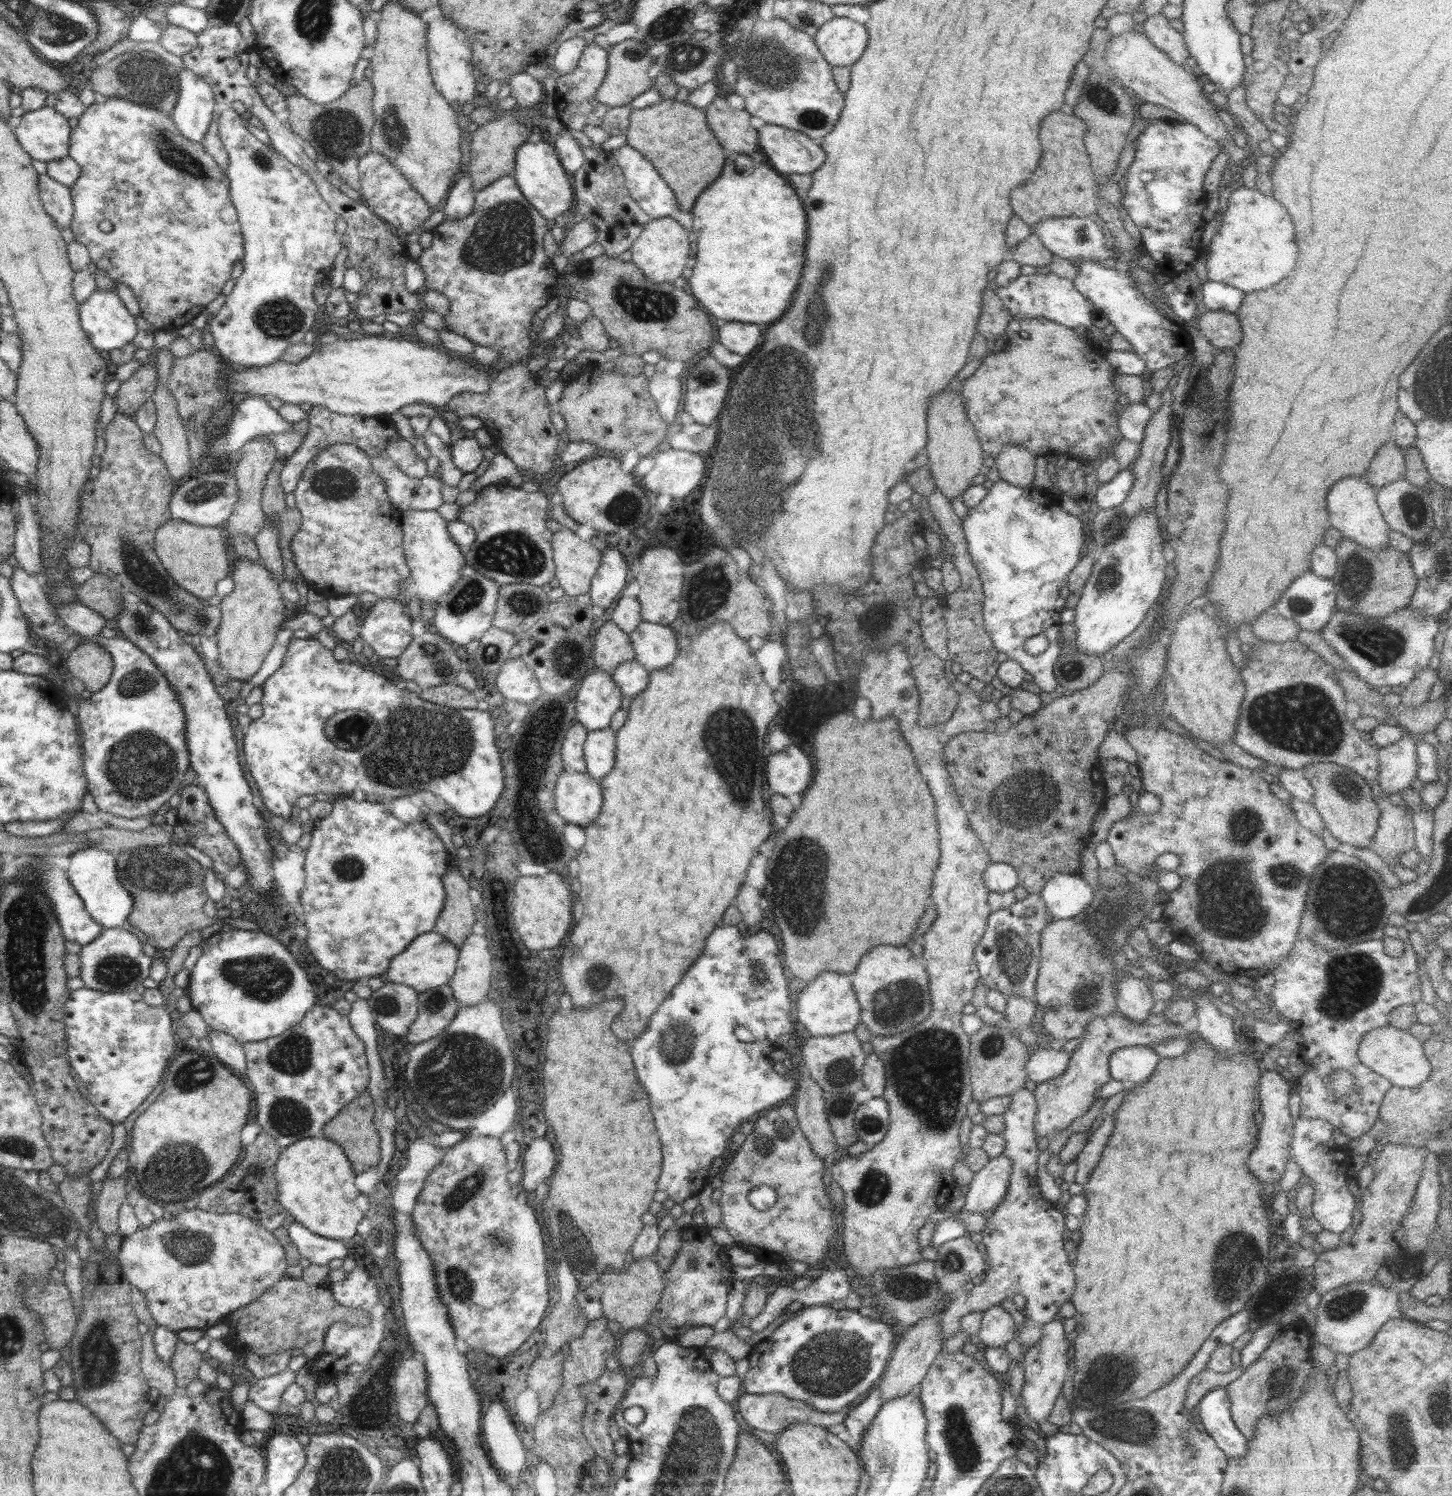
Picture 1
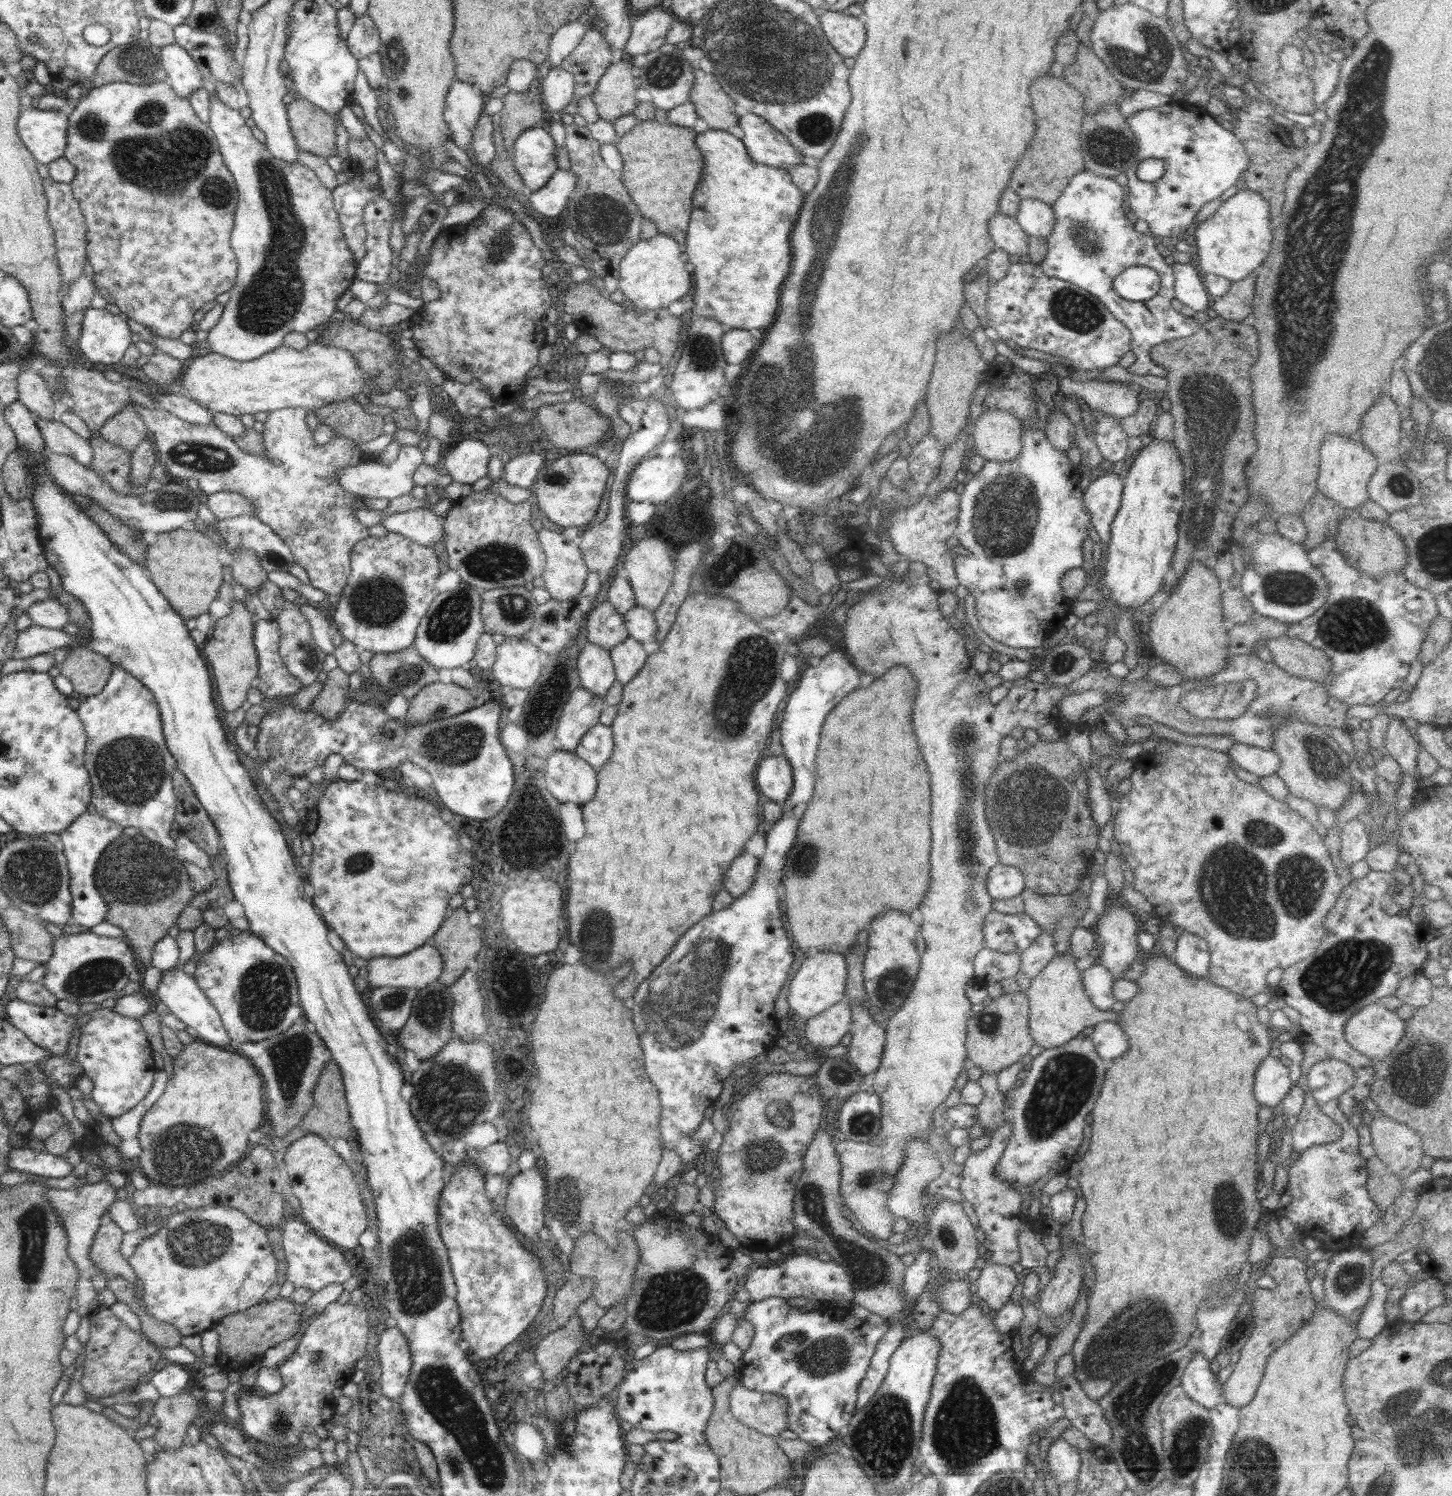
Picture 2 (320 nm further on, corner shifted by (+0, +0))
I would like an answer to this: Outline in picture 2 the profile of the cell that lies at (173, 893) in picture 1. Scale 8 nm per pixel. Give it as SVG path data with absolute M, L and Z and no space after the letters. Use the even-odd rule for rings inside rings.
M140 834L133 838L124 835L109 844L108 849L100 856L96 863L94 872L94 883L96 889L102 895L104 903L108 905L108 914L105 921L122 928L125 932L123 939L131 946L131 949L139 958L141 973L151 966L151 958L154 945L164 935L168 934L168 929L178 922L182 910L188 906L196 894L190 887L190 876L184 867L184 861L180 860L173 851L167 851L161 844L152 843Z

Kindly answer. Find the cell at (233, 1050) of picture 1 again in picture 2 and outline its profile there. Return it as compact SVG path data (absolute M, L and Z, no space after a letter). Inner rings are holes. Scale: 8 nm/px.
M171 968L163 971L158 989L154 992L153 996L156 1000L162 1001L169 1008L169 1011L175 1014L182 1022L185 1022L187 1026L197 1030L199 1040L209 1045L216 1045L217 1047L234 1047L234 1043L228 1036L216 1007L214 1007L210 999L204 995L204 992L200 990L193 976L182 969Z

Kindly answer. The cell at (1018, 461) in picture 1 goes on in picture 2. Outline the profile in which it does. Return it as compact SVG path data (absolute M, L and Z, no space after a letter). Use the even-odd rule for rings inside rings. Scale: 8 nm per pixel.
M993 407L994 409L982 412L974 424L973 453L987 461L1014 460L1020 454L1020 437L1024 434L1024 423L1012 413Z

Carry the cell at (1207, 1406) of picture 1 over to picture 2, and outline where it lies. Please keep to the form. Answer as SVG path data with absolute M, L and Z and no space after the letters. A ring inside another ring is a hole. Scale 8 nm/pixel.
M1201 1352L1194 1354L1181 1377L1180 1387L1184 1393L1204 1408L1210 1410L1218 1403L1224 1402L1223 1387L1218 1375L1212 1373L1210 1362Z

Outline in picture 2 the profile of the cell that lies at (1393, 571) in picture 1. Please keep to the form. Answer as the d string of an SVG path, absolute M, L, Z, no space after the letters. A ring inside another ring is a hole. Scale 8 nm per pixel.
M1352 514L1339 520L1335 534L1337 549L1344 558L1369 577L1381 577L1386 571L1400 571L1406 566L1407 554L1404 541L1385 522L1373 521Z

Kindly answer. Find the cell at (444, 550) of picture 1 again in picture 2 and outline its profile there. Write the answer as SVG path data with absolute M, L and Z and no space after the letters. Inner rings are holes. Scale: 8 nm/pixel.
M409 442L407 446L401 446L398 457L391 465L372 461L362 461L360 464L348 465L339 470L337 481L346 492L350 492L350 495L356 495L358 498L369 497L370 499L392 501L392 499L400 498L404 495L409 494L411 496L411 490L415 486L413 474L422 463L423 448Z

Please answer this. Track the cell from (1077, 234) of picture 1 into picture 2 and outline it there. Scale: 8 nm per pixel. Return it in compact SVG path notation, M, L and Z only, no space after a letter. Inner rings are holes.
M1023 198L1015 219L1026 234L1046 239L1054 228L1055 214L1053 208L1045 202Z

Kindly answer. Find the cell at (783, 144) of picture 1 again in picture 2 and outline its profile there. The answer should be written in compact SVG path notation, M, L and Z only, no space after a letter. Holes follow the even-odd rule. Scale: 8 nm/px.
M748 111L747 114L739 116L739 126L744 133L741 140L755 162L786 170L798 164L808 164L805 156L765 118Z

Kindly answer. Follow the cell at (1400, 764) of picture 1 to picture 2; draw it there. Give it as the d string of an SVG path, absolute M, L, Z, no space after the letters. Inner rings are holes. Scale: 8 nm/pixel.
M1354 822L1346 823L1340 827L1339 842L1340 855L1346 865L1351 866L1368 854L1368 842L1370 840L1367 825Z

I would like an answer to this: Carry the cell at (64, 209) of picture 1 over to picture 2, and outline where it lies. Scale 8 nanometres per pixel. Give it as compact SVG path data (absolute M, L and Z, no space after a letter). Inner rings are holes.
M48 177L43 179L43 189L48 199L47 215L53 228L57 259L63 278L62 290L64 290L68 282L76 280L84 272L84 262L87 260L85 218L69 184L56 182Z

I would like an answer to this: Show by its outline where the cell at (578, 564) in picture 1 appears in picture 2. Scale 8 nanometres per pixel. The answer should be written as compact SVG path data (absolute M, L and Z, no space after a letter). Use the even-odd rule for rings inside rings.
M546 528L537 532L538 540L542 545L545 554L545 567L541 577L544 579L543 588L548 590L552 599L566 601L572 600L585 585L589 568L582 558L577 541L571 541L560 532L555 532Z

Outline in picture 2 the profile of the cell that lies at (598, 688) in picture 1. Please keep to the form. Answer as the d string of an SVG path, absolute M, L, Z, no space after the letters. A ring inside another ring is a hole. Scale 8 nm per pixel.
M586 644L579 653L577 666L580 686L598 698L604 698L614 680L617 680L610 651L596 644Z

